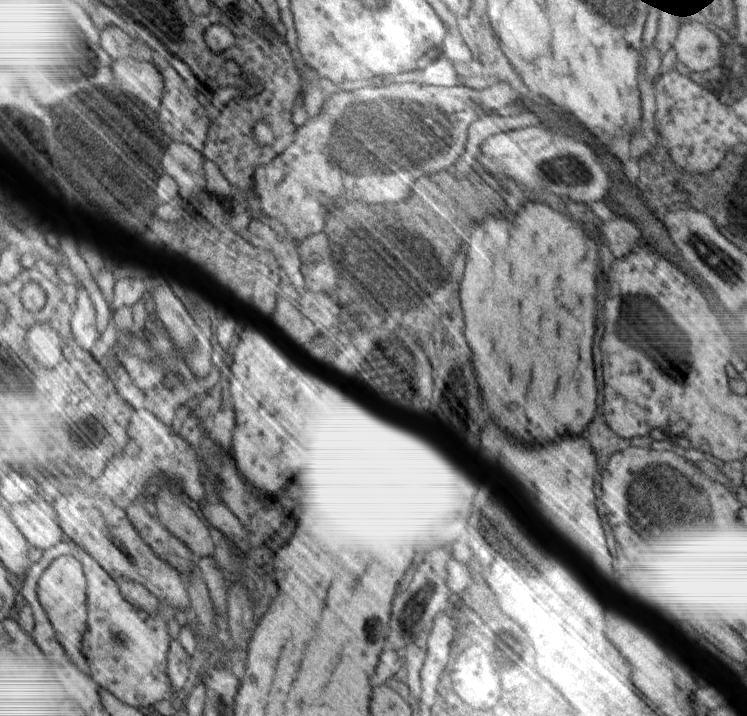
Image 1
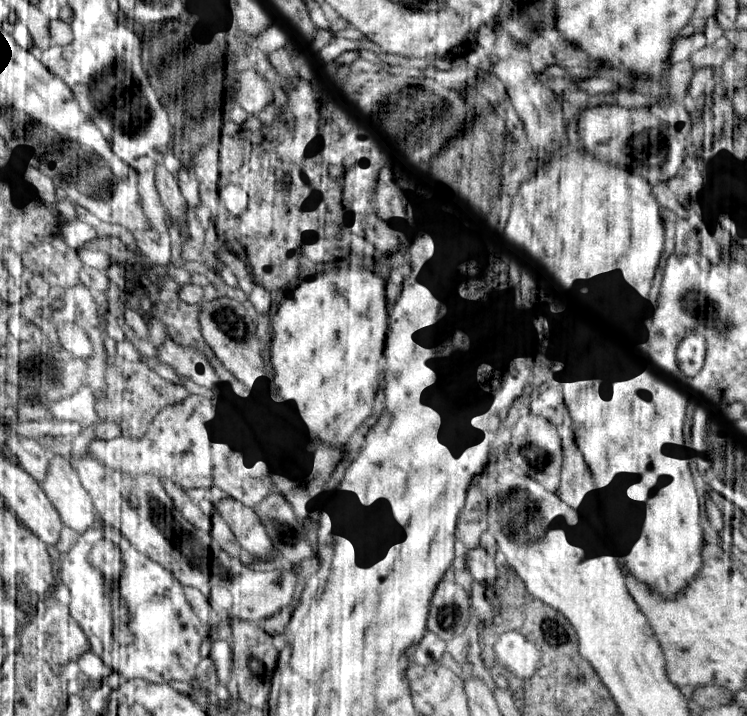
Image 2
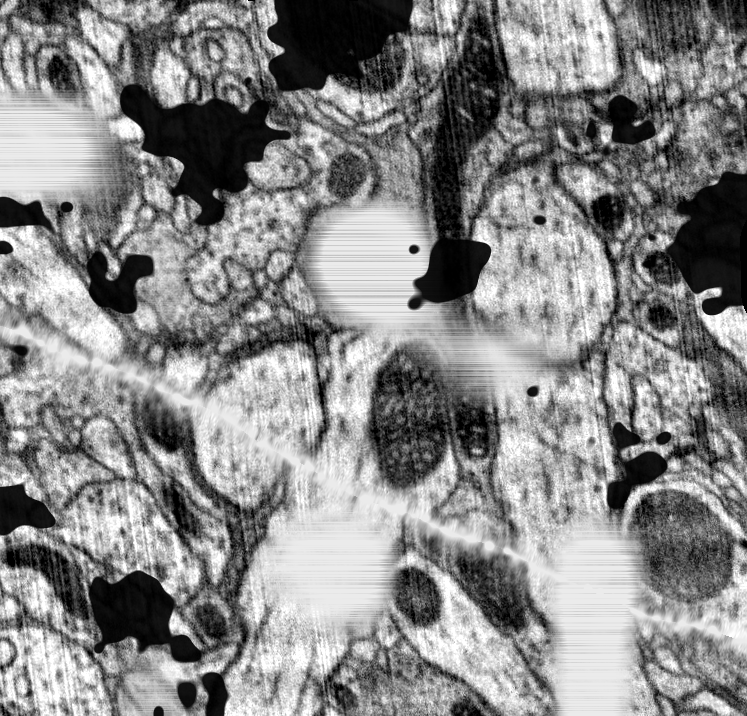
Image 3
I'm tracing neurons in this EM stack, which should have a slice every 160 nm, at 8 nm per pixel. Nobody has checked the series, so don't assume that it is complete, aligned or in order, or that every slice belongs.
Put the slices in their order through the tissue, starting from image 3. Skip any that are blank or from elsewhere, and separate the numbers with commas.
3, 2, 1

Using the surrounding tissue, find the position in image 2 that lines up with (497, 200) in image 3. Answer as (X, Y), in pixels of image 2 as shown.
(546, 135)

